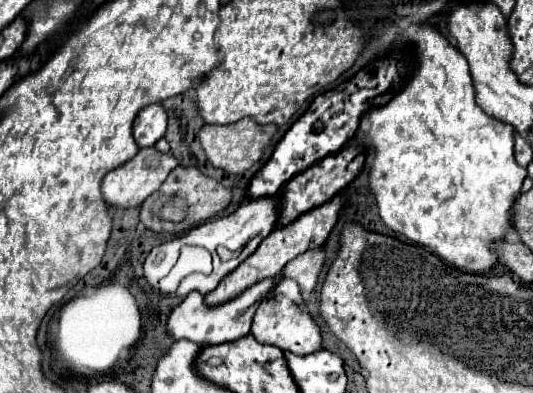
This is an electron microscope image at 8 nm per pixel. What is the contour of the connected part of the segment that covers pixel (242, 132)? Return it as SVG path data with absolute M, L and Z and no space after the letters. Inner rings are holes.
M246 117L246 119L242 119L238 123L230 123L230 125L204 125L198 135L200 135L202 147L206 151L206 157L214 167L224 169L226 173L240 175L240 173L248 171L256 161L260 161L264 149L270 145L276 131L278 131L276 125L258 125L254 119Z

